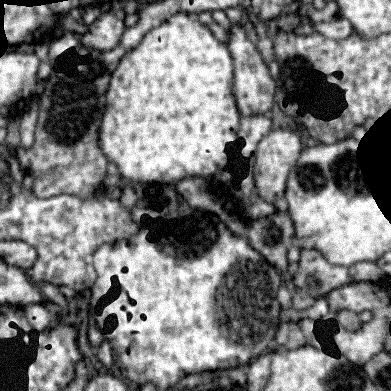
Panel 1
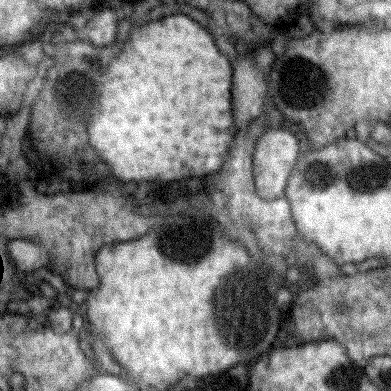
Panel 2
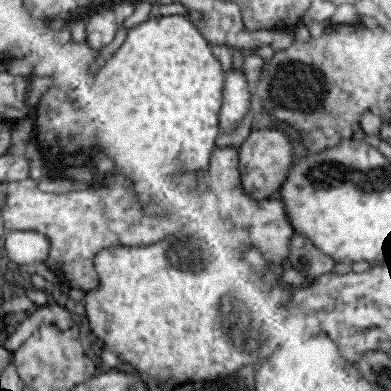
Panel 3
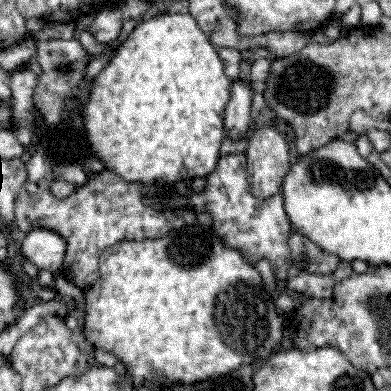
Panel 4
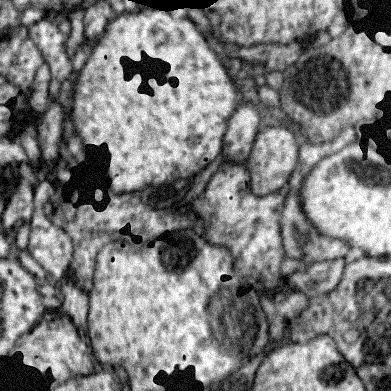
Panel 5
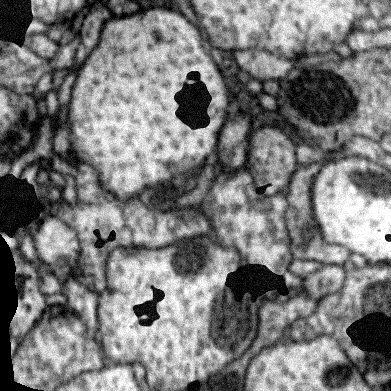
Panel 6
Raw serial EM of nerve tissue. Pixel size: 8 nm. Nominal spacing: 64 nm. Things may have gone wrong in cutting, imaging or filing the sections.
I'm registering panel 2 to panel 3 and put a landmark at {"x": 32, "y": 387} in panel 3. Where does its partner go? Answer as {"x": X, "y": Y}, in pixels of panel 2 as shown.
{"x": 37, "y": 384}

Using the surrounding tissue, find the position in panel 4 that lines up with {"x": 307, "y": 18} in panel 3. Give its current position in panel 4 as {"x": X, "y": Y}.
{"x": 322, "y": 19}

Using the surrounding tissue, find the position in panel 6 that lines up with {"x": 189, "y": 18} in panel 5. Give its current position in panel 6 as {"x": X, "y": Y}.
{"x": 183, "y": 15}

